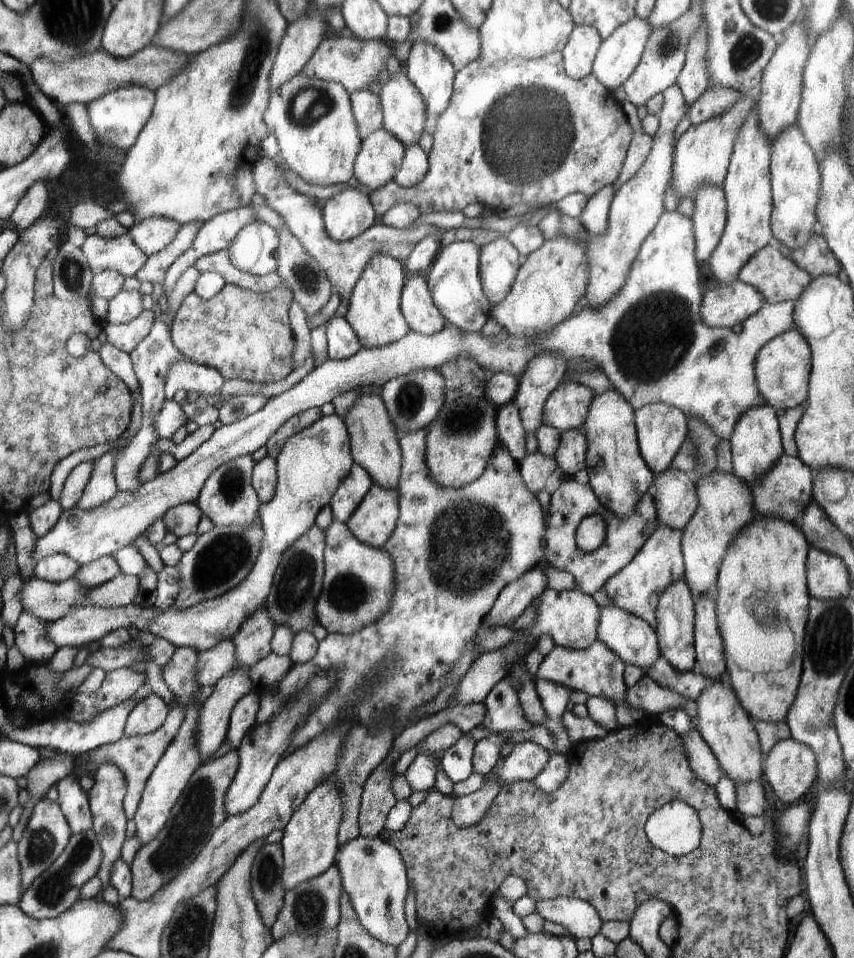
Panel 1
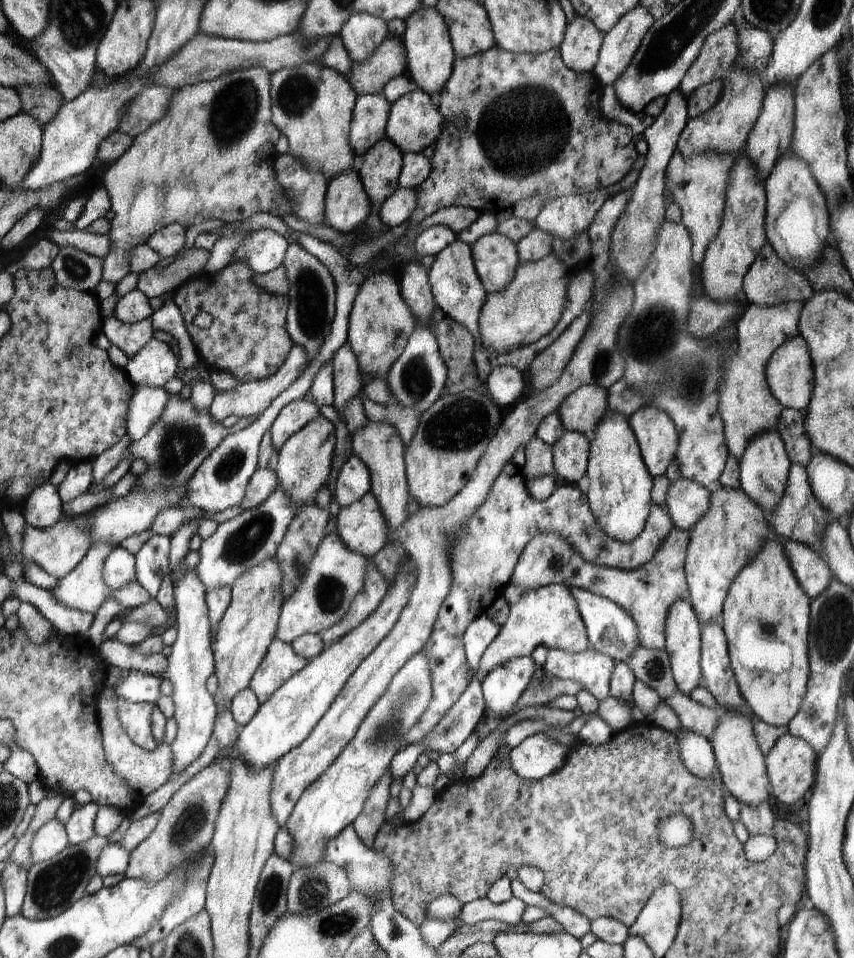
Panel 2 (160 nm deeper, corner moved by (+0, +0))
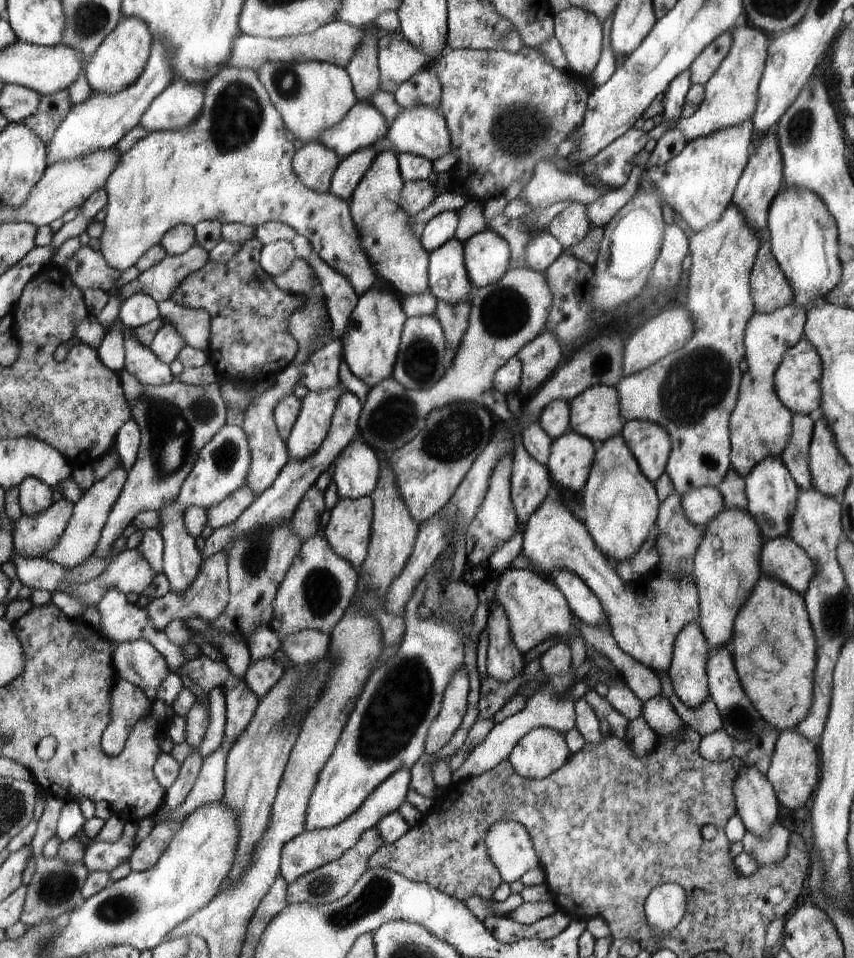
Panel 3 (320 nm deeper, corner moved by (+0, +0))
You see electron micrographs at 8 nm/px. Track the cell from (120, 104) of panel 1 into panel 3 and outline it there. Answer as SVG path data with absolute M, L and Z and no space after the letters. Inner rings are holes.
M174 80L146 109L141 118L142 127L148 133L185 129L200 116L204 96L204 84Z

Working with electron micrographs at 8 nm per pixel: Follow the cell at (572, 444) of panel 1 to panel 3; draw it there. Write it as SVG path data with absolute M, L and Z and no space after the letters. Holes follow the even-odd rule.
M577 431L565 432L553 439L552 452L546 466L550 476L565 493L582 491L593 468L594 446Z

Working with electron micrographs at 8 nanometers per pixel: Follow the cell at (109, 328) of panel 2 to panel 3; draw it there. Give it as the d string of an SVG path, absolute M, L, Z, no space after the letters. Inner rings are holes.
M122 322L125 350L123 370L132 375L142 385L162 386L173 381L169 364L163 363L149 348L136 342L132 329Z

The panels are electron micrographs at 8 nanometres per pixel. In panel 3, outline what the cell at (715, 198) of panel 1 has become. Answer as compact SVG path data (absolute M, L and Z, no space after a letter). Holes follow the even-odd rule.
M752 120L732 125L708 137L687 141L680 154L666 164L655 165L646 170L646 176L662 190L662 202L678 212L694 232L713 225L733 202L738 181L752 155L755 128Z

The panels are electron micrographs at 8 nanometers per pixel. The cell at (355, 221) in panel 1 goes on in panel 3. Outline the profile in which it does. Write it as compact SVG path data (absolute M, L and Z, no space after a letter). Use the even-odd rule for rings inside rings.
M383 139L374 145L355 150L352 154L345 156L333 174L330 192L350 202L358 184L363 180L368 170L372 168L378 152L385 144L387 144L386 140Z

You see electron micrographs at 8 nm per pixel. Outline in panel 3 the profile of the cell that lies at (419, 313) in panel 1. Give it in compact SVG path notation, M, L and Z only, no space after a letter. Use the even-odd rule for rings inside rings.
M388 144L381 147L372 168L358 184L349 202L354 224L362 234L362 246L370 258L378 278L402 295L420 294L429 290L429 251L409 225L409 215L386 196L398 196L405 180L401 177L398 153Z

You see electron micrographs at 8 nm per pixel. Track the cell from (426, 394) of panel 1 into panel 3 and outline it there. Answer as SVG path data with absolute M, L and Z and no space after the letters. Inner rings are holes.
M434 315L409 317L405 322L400 354L392 377L407 389L429 389L442 378L449 367L449 355L448 342L442 325Z

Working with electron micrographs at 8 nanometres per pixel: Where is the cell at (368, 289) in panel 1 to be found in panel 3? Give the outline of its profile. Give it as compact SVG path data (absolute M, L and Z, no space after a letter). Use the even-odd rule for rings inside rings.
M372 286L359 297L340 341L343 344L343 359L350 372L367 385L368 389L393 376L408 318L402 310L402 302L398 304L398 300L394 300L388 292L380 292L377 286Z

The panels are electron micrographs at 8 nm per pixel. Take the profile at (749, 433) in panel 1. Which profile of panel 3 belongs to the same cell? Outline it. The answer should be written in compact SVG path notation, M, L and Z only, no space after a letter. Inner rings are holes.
M766 457L753 468L752 473L747 474L744 480L748 503L747 511L756 521L765 540L789 537L791 519L794 516L799 495L799 486L780 457Z

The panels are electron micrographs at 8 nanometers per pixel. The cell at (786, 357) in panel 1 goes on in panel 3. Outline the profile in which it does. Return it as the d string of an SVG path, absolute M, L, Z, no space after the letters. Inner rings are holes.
M802 337L790 347L782 357L782 362L775 372L775 391L782 404L792 413L809 415L821 407L822 363L818 351L811 342Z

